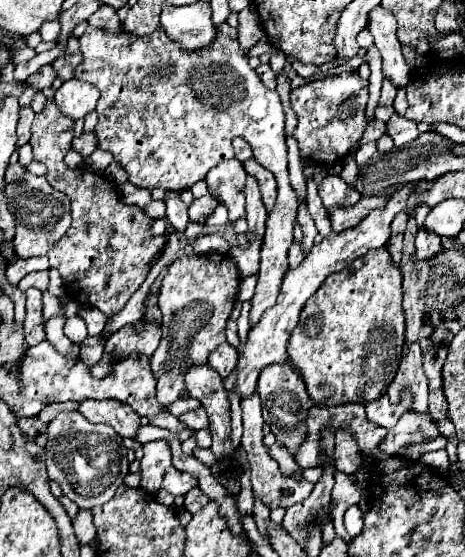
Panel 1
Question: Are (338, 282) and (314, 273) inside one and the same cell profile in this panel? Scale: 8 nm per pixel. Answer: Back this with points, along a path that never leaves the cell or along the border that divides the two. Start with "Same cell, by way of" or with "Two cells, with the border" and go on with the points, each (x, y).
Two cells, with the border (296, 325), (308, 299), (320, 289), (320, 285), (332, 273), (342, 271), (342, 269), (345, 269), (358, 257), (380, 247)

